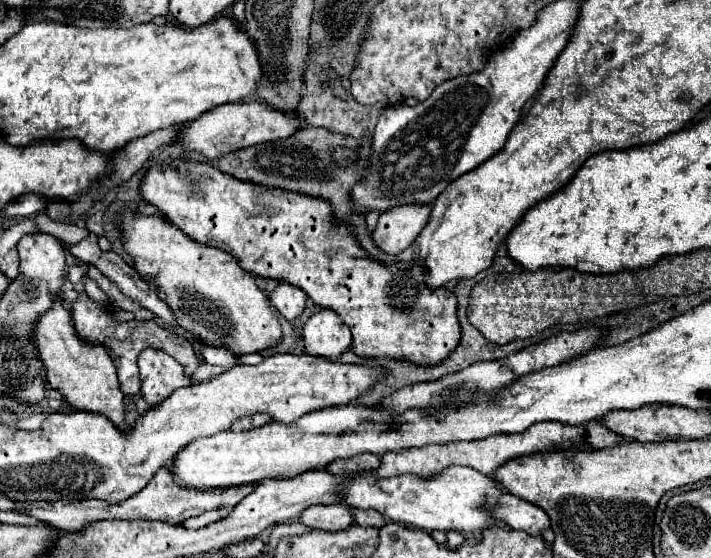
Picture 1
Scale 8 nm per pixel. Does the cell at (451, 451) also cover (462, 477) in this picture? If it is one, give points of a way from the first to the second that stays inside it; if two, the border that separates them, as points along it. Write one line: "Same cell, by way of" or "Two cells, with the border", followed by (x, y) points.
Two cells, with the border (375, 474), (382, 478), (391, 478), (407, 473), (428, 477), (429, 475), (433, 476), (443, 473), (445, 469), (458, 465), (473, 468), (490, 477)

